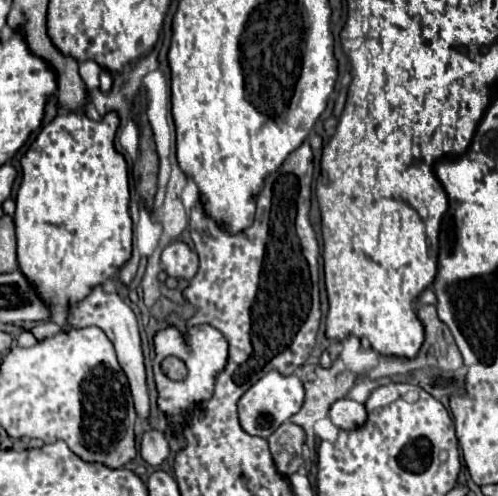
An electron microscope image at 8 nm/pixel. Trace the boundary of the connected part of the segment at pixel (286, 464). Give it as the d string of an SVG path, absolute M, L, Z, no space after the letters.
M283 422L269 438L269 450L275 462L275 468L283 476L291 476L301 470L303 466L303 444L305 432L301 426L293 422Z

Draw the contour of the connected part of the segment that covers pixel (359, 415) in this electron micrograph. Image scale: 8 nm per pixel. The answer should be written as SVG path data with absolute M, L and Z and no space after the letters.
M341 398L331 406L329 418L341 430L355 430L357 426L365 424L365 406L355 400Z

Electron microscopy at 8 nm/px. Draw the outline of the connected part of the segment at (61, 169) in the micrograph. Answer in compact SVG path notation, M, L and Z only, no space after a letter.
M65 112L43 126L37 140L21 158L23 180L15 200L17 260L23 274L35 284L39 296L51 306L83 300L97 284L115 276L131 256L129 182L125 158L113 144L117 128L117 112L107 112L101 120L91 120L85 112Z

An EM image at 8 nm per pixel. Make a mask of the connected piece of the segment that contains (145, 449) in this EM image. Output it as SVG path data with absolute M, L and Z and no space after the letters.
M157 430L145 432L141 440L141 456L151 466L159 466L169 456L169 444L163 432L157 432Z

